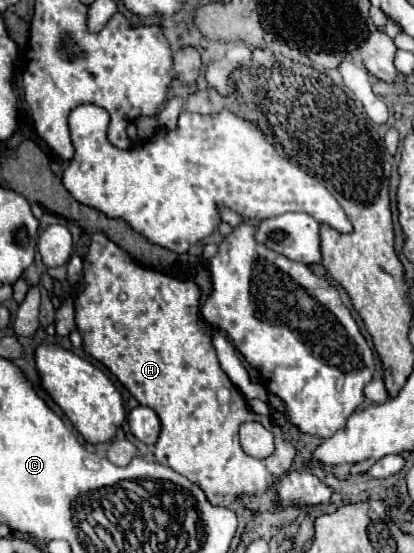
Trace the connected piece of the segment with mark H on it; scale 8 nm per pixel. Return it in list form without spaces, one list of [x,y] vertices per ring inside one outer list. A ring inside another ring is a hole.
[[[96,235],[90,245],[88,265],[84,269],[86,289],[76,297],[76,327],[84,339],[86,353],[100,361],[110,373],[130,391],[140,405],[156,411],[162,431],[154,447],[154,457],[162,465],[184,475],[196,483],[212,505],[220,505],[226,495],[258,495],[290,471],[296,455],[294,447],[284,439],[284,431],[272,421],[270,415],[256,415],[248,409],[242,393],[236,389],[228,375],[220,369],[216,351],[210,337],[198,327],[198,297],[200,289],[192,281],[178,281],[164,273],[138,267],[118,245],[104,235]],[[228,389],[230,399],[220,401],[218,391]],[[246,421],[258,421],[274,435],[274,453],[266,459],[246,455],[238,441],[238,429]]]

